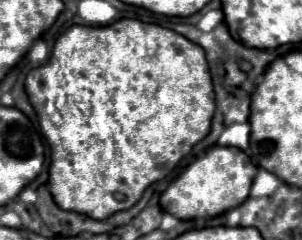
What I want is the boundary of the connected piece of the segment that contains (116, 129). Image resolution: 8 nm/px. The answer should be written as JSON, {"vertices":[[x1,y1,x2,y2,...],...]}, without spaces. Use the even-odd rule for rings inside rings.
{"vertices":[[122,18,108,26,70,26,56,40,50,60,46,64,34,68,26,76,26,92,28,92,30,102,38,114,42,134,52,148,48,184,50,184,50,192,52,192,56,204,64,210,74,210,74,212,86,214,90,218,96,218,96,220,106,220,108,216,134,206,152,182,158,182,164,176,168,176,174,170,174,166,192,150,192,146,208,136,210,120,214,114,214,90,212,90,212,78,210,78,210,68,208,68,204,50,174,30,162,28,158,24,146,24,146,22,132,20,132,18],[116,194,124,194,126,198,118,200]]}

